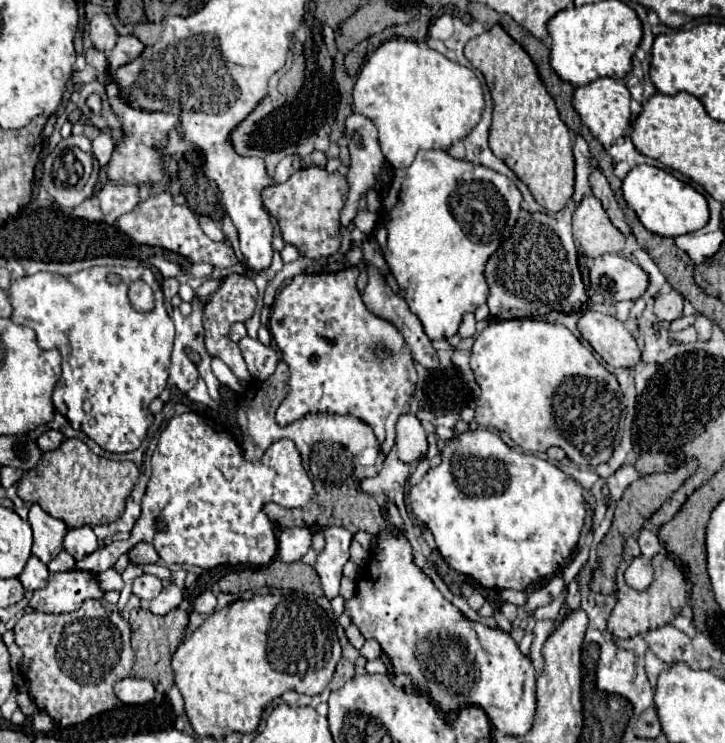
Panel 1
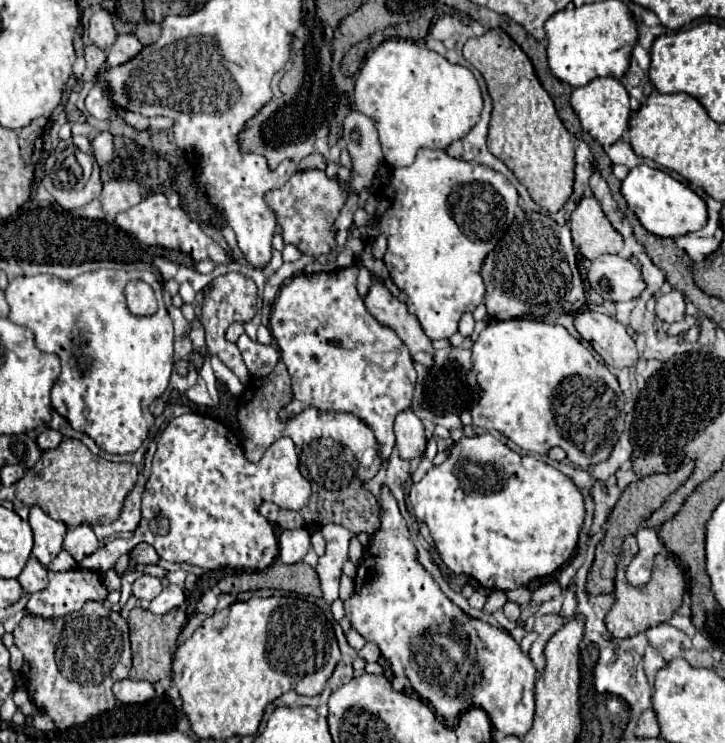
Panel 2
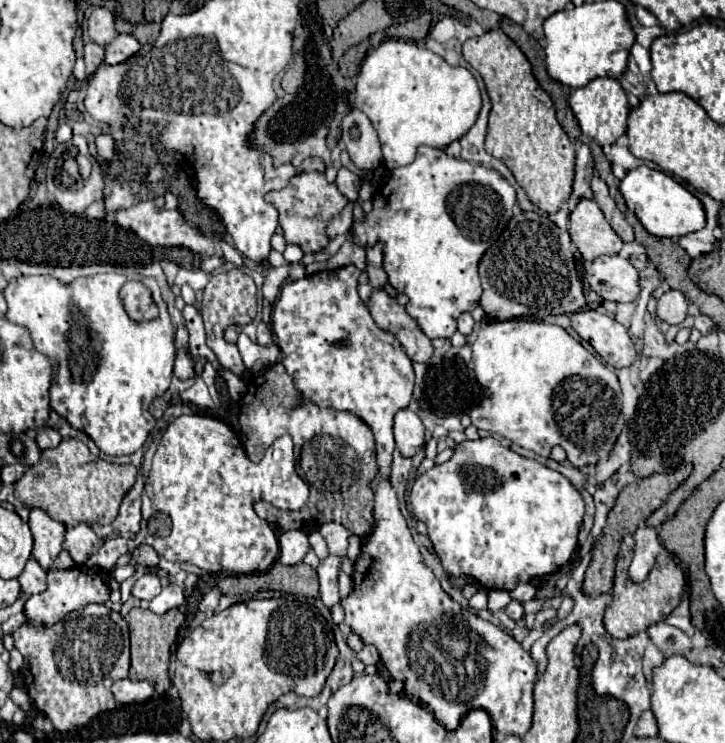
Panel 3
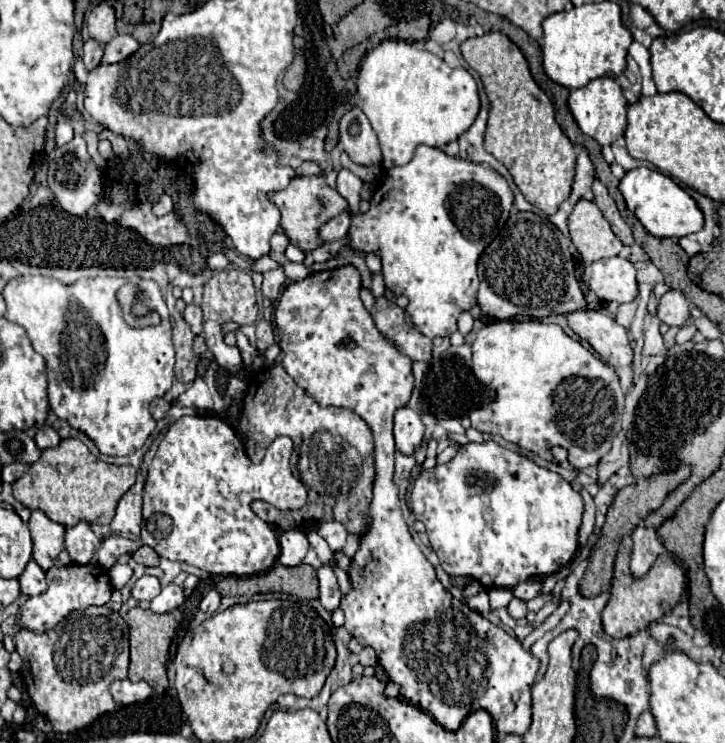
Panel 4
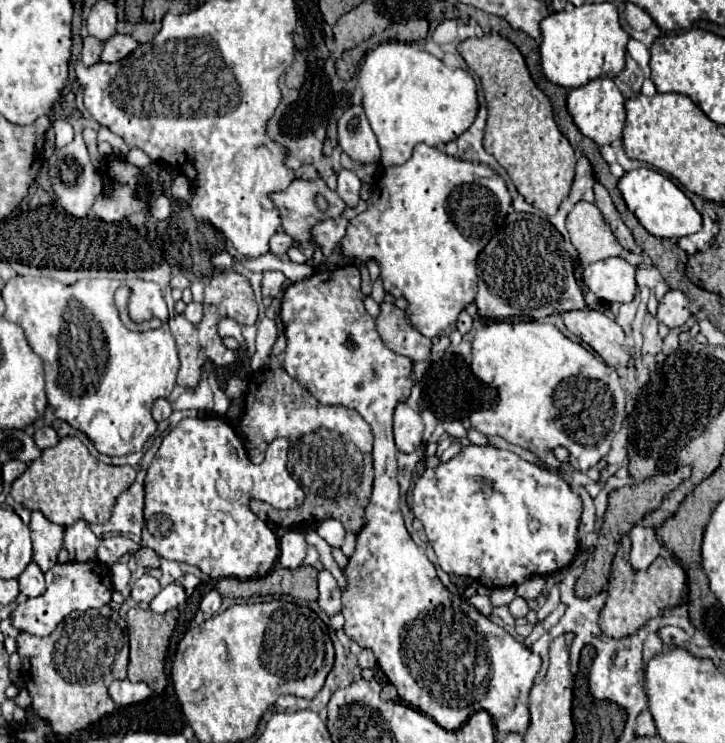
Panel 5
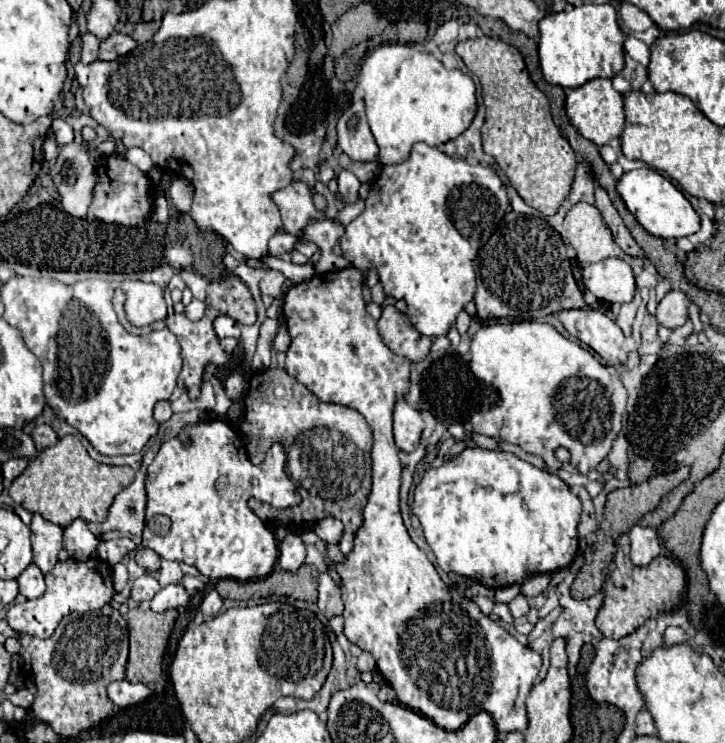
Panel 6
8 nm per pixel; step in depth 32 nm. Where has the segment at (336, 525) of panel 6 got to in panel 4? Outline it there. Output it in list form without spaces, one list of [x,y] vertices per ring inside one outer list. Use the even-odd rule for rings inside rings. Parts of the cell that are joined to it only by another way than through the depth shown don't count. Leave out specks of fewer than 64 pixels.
[[[324,522],[324,524],[320,524],[318,534],[328,542],[332,554],[344,550],[344,544],[346,544],[346,536],[348,536],[348,532],[346,532],[346,528],[344,528],[340,522]]]

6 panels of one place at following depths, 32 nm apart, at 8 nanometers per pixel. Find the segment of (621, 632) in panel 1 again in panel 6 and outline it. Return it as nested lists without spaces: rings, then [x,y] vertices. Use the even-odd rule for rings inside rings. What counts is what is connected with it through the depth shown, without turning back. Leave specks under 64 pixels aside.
[[[626,534],[618,538],[618,552],[614,554],[612,570],[604,584],[604,606],[598,612],[596,626],[606,638],[624,638],[632,632],[636,632],[638,626],[642,626],[646,620],[656,618],[658,614],[664,614],[668,610],[674,610],[684,594],[686,586],[686,574],[684,570],[666,556],[654,558],[646,568],[638,568],[630,562],[630,540]]]

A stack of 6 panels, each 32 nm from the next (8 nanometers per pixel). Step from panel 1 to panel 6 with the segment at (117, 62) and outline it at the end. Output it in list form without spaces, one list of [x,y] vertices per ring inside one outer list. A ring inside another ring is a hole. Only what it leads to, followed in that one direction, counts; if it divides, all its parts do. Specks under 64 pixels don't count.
[[[114,32],[110,38],[106,38],[106,40],[100,42],[100,60],[112,62],[112,60],[128,54],[134,48],[136,48],[136,42],[130,36]]]

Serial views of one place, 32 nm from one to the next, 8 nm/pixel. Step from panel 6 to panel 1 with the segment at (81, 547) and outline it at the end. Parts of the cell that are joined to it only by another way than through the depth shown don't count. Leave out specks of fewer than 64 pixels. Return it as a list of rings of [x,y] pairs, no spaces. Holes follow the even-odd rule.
[[[90,526],[70,528],[68,534],[64,536],[64,550],[76,560],[82,560],[84,556],[92,554],[96,548],[98,548],[98,540]]]

